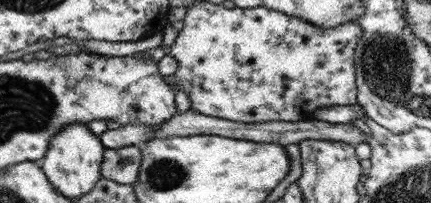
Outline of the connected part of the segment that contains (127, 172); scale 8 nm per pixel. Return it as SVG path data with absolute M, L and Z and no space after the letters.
M137 146L104 149L100 164L101 178L132 186L139 174L139 149Z

